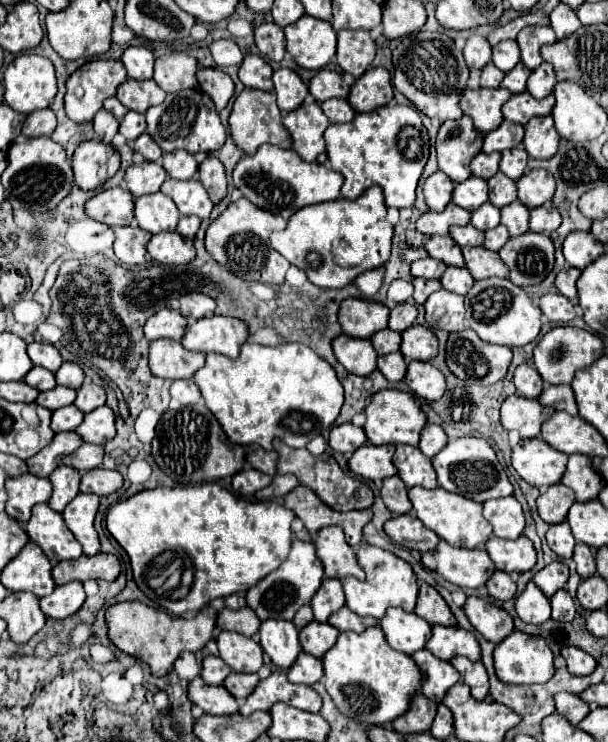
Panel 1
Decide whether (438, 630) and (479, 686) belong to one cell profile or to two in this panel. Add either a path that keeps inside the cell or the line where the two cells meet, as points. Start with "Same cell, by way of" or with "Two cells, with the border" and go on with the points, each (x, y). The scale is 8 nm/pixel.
Two cells, with the border (450, 662), (450, 660), (456, 656), (467, 657), (467, 659), (470, 659), (474, 662), (481, 660)

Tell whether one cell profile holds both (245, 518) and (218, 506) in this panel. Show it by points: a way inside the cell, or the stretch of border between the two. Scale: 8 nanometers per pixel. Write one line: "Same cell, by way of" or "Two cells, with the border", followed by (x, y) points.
Same cell, by way of (227, 516)

